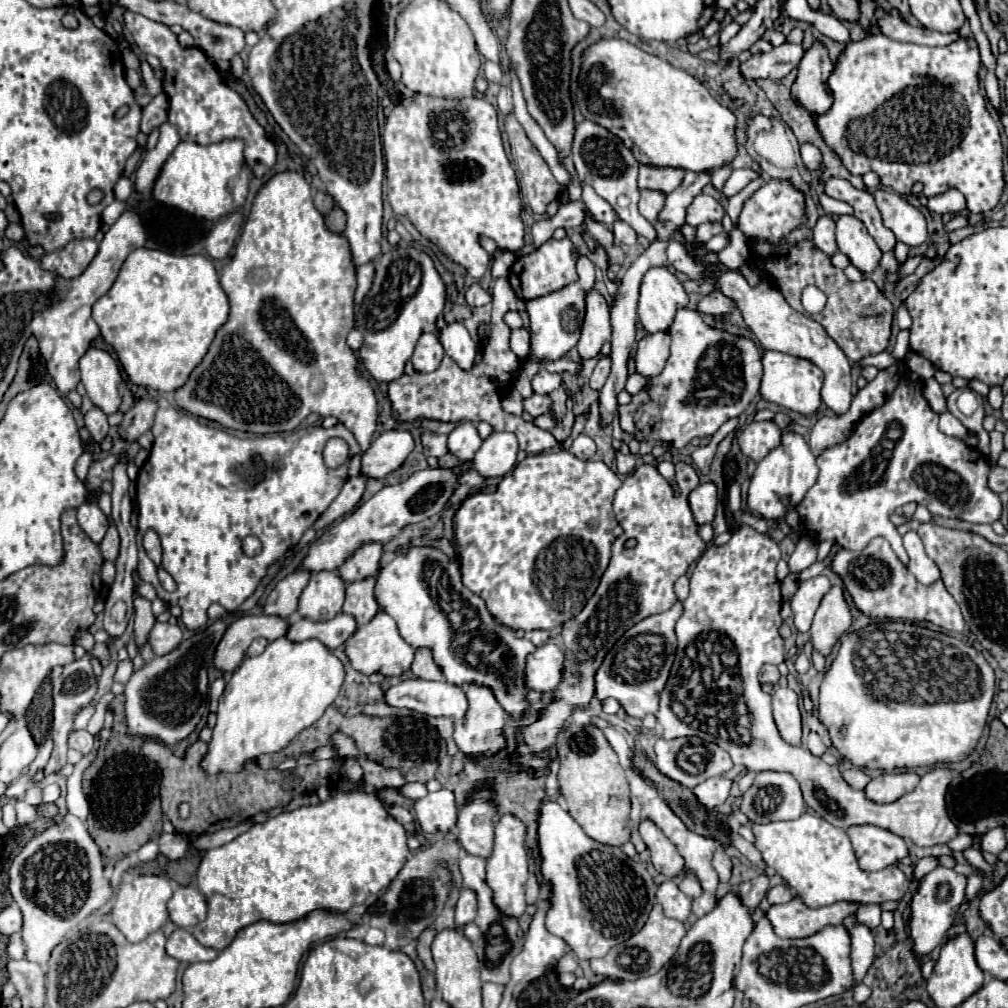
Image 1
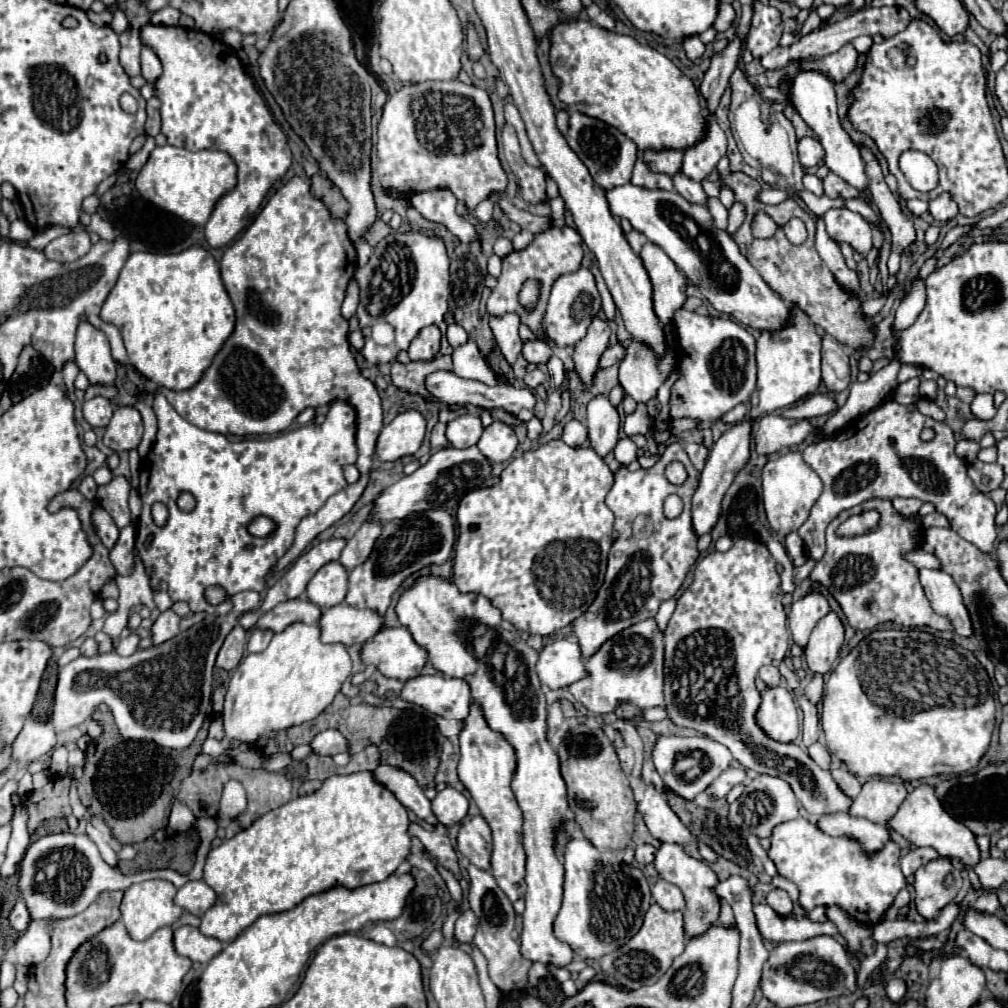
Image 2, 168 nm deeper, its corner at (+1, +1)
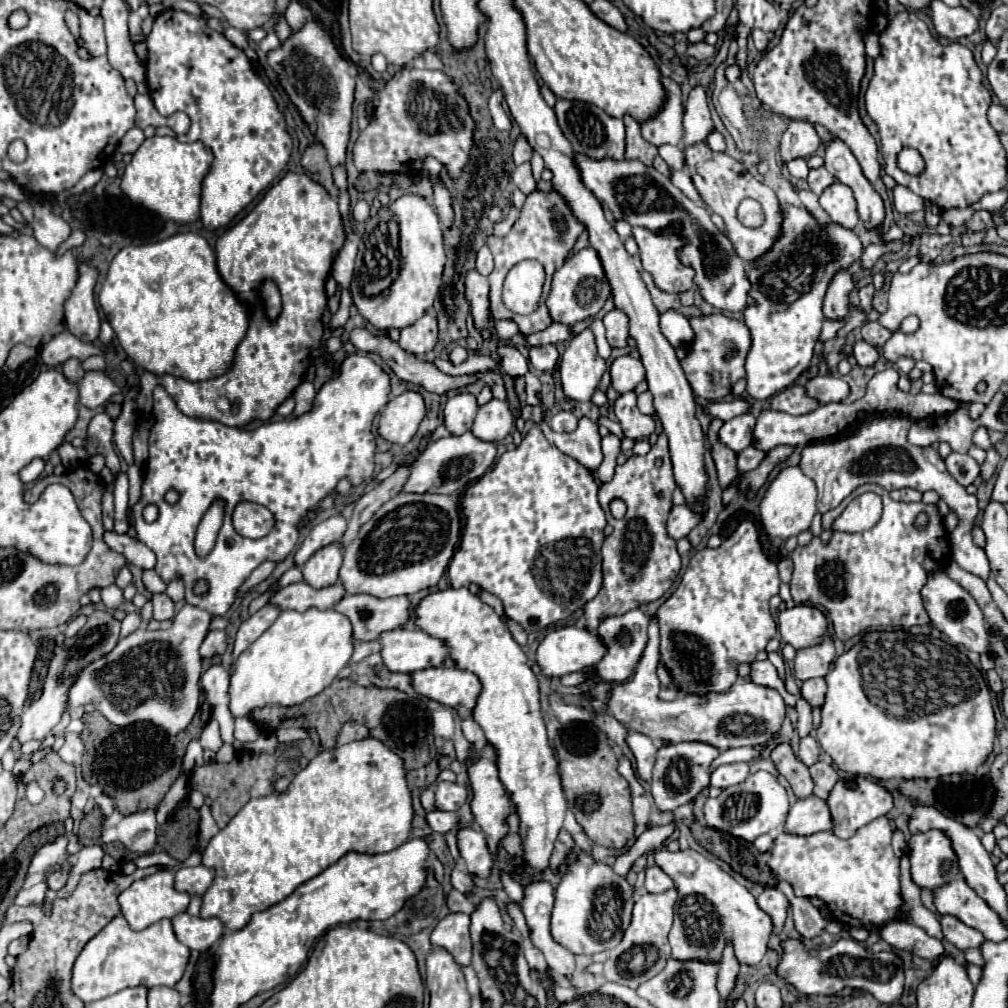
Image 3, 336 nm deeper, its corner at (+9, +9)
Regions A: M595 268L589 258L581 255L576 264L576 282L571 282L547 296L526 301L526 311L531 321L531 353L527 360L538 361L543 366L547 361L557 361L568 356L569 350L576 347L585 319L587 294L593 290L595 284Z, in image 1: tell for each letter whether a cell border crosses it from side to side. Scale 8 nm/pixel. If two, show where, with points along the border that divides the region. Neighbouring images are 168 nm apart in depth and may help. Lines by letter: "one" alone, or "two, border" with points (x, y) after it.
A: one

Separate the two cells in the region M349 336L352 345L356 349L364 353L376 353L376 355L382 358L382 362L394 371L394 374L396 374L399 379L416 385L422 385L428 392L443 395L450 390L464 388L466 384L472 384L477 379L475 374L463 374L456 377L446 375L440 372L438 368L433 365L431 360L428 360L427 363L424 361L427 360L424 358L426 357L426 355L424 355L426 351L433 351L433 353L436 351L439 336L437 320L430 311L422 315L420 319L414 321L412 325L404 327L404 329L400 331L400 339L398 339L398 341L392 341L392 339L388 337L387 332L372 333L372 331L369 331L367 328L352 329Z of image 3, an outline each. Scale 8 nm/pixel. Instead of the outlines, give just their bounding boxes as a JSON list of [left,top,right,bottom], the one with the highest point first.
[[398,311,438,358],[349,328,477,395]]

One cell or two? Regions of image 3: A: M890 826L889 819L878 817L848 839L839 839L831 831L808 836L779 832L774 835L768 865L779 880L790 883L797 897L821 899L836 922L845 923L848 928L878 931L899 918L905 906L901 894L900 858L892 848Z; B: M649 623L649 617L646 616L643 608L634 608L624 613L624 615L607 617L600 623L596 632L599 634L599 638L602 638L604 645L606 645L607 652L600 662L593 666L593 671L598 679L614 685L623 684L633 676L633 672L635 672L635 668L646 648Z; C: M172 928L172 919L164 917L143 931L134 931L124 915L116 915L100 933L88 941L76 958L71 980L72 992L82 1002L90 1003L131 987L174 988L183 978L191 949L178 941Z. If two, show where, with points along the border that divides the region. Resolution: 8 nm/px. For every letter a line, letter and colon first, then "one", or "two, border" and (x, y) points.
A: one
B: one
C: one

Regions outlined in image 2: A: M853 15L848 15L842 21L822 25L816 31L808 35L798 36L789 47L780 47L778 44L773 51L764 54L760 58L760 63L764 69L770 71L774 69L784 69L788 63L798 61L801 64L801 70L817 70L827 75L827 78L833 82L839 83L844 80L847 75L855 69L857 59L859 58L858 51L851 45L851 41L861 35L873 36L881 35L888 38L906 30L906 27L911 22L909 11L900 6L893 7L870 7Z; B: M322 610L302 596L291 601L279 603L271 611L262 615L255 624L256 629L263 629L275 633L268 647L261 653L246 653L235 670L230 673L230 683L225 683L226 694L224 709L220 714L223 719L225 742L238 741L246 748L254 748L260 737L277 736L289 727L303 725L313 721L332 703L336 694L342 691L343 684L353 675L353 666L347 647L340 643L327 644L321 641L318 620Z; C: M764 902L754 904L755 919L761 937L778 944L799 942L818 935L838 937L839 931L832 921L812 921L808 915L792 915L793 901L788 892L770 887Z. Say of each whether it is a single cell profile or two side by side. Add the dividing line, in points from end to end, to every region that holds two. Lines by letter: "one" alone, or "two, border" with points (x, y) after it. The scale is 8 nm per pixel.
A: two, border (850, 44), (844, 44), (834, 52), (826, 54), (816, 61), (805, 61), (801, 64)
B: two, border (316, 624), (294, 622), (275, 634)
C: two, border (763, 902), (769, 904), (779, 914), (791, 914)

